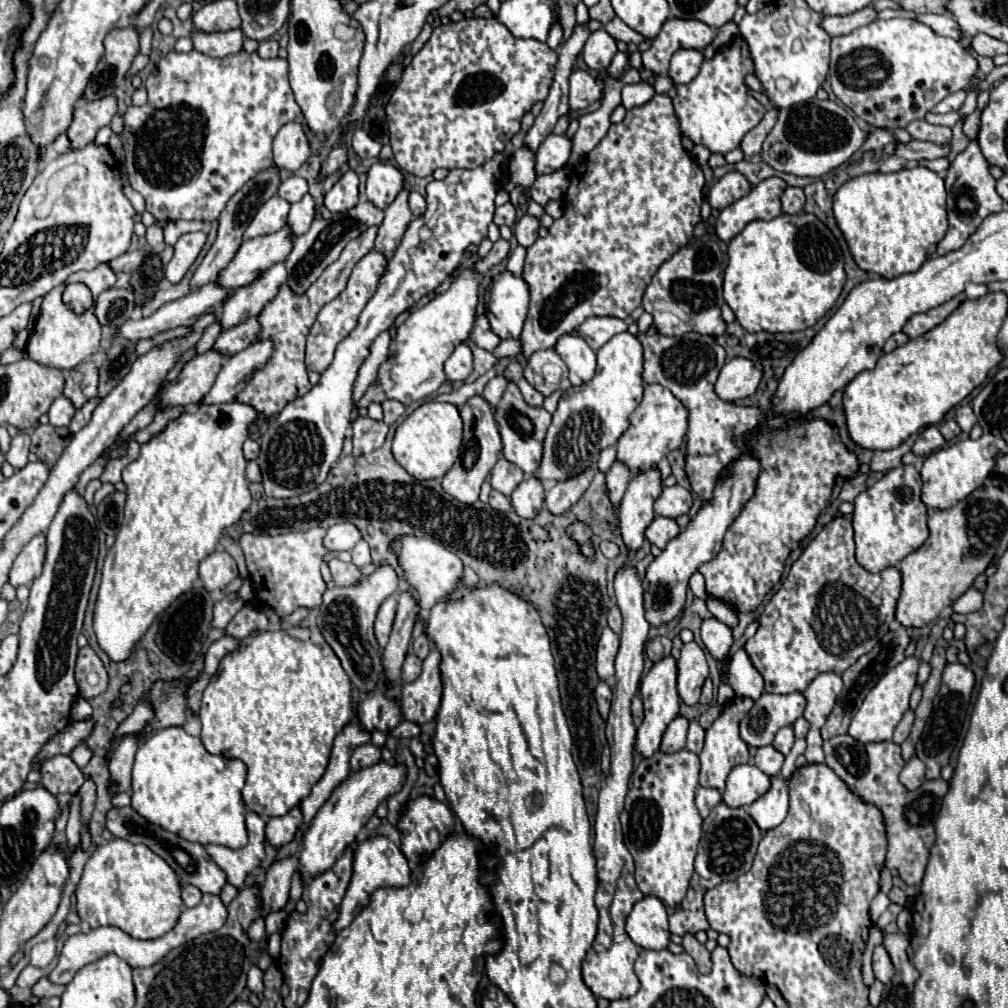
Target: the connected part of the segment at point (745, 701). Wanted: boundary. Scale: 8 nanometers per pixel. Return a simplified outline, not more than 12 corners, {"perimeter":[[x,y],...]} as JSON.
{"perimeter":[[734,696],[706,730],[700,786],[724,792],[728,772],[750,760],[738,734],[752,708]]}

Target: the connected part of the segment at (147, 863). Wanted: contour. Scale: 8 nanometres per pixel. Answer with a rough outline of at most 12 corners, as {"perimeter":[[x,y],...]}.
{"perimeter":[[120,838],[92,852],[76,886],[90,928],[140,940],[184,910],[176,872]]}

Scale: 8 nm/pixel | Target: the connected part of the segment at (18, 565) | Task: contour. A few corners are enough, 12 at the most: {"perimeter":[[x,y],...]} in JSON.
{"perimeter":[[34,536],[16,556],[8,582],[30,586],[44,564],[46,538]]}

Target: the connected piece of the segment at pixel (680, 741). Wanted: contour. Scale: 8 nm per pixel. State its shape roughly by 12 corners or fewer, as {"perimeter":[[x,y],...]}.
{"perimeter":[[674,718],[662,736],[660,752],[686,748],[688,720]]}

